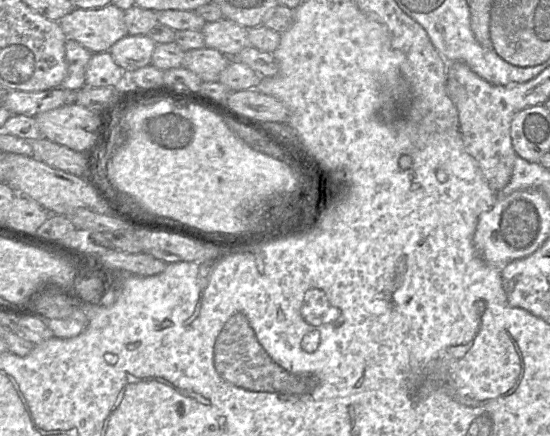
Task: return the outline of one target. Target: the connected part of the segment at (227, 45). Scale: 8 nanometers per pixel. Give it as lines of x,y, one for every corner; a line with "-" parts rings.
226,18
206,22
201,32
205,47
216,49
230,58
235,58
241,50
252,46
248,38
248,28

